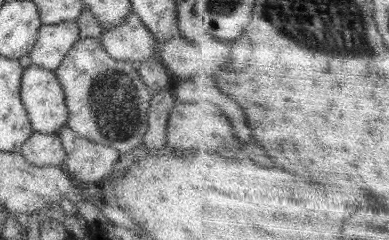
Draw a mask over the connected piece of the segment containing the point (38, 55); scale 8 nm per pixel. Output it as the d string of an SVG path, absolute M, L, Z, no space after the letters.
M75 20L42 24L37 41L29 53L32 64L54 72L77 40L79 34Z

